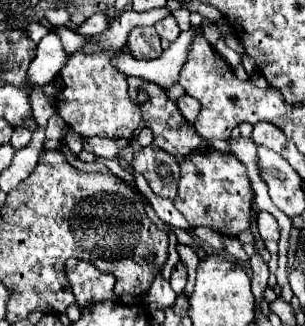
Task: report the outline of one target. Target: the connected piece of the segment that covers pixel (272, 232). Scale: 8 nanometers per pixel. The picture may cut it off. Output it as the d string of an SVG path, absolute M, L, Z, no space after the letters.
M260 211L260 213L258 213L258 229L260 229L260 235L262 235L262 241L264 241L266 249L271 253L271 259L268 262L269 271L271 274L275 274L277 269L278 237L280 237L280 227L278 227L276 219L274 219L270 213Z

